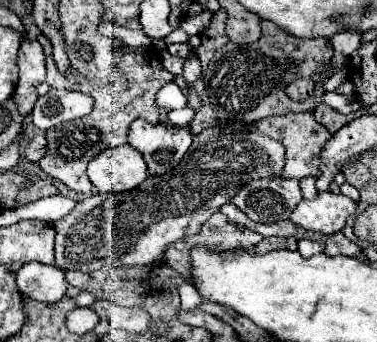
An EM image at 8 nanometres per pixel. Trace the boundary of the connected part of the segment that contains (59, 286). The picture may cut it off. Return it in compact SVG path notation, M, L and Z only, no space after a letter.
M26 263L18 271L18 291L22 297L56 305L68 289L64 271L56 265L42 265L42 263Z

